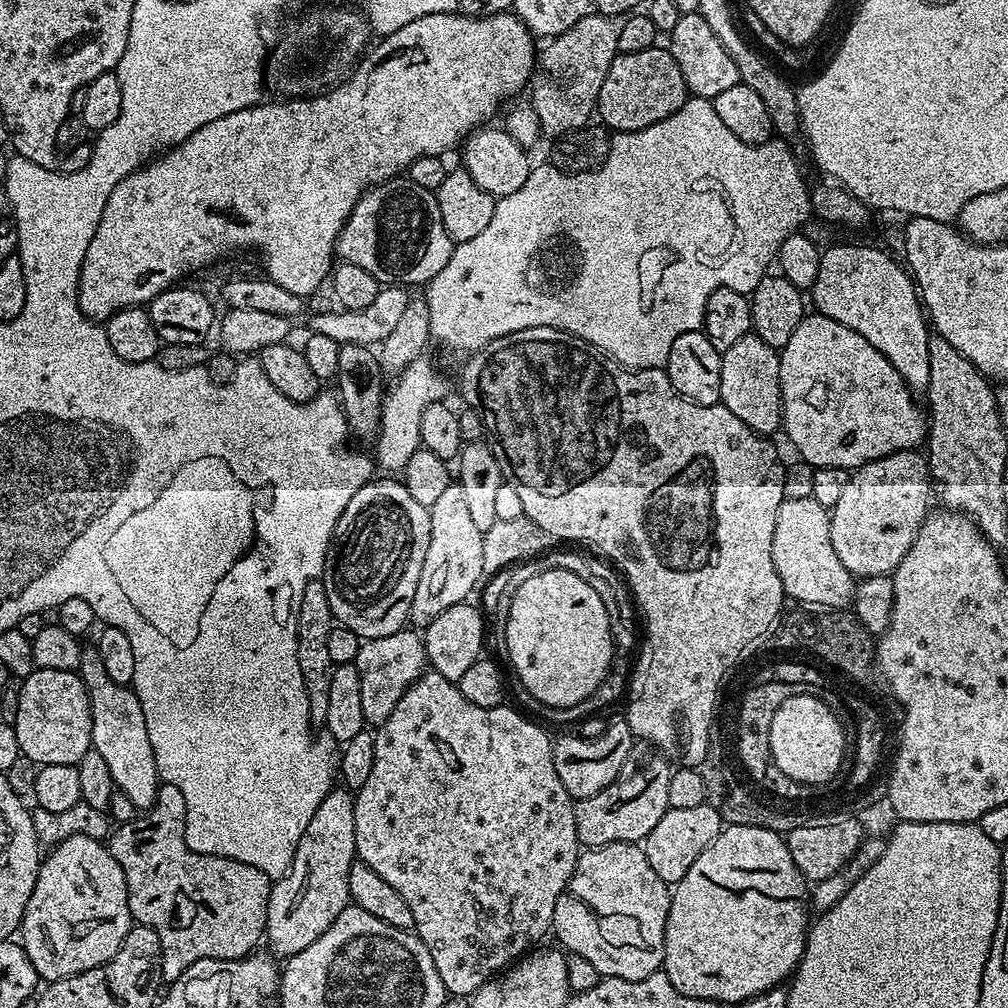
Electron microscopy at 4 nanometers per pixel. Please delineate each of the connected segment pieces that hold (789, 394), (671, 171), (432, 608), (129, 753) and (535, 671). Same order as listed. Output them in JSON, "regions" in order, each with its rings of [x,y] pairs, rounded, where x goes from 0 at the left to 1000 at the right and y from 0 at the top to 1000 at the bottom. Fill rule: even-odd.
{"regions":[[[[813,312],[799,313],[798,317],[792,319],[792,327],[788,327],[788,331],[784,331],[784,339],[780,339],[780,343],[773,346],[773,350],[772,375],[774,376],[774,420],[776,429],[782,432],[783,438],[790,443],[789,451],[801,460],[805,460],[807,464],[831,462],[832,464],[848,466],[857,460],[862,460],[871,454],[882,452],[888,448],[912,445],[918,439],[919,409],[914,402],[912,405],[905,395],[907,393],[906,386],[901,384],[901,380],[895,375],[895,371],[891,371],[891,367],[887,367],[887,363],[883,363],[881,356],[871,347],[867,347],[867,343],[863,343],[863,339],[859,339],[859,335],[855,335],[855,331],[843,327],[843,323],[835,323],[835,319],[827,319],[827,315],[819,315]]],[[[684,94],[683,100],[673,108],[669,113],[665,113],[665,117],[657,117],[657,121],[649,121],[649,125],[641,125],[637,129],[629,129],[628,131],[613,131],[607,135],[607,144],[605,145],[605,153],[601,157],[601,161],[597,166],[592,167],[589,171],[576,171],[574,173],[564,173],[553,167],[547,161],[536,163],[525,170],[522,181],[518,181],[518,185],[514,185],[514,188],[510,188],[510,192],[505,194],[497,194],[493,197],[490,204],[490,216],[486,216],[486,220],[478,227],[471,236],[466,236],[466,240],[458,240],[449,245],[446,252],[446,260],[442,260],[442,264],[438,264],[437,273],[430,278],[431,282],[431,305],[433,305],[433,328],[428,331],[430,338],[437,338],[440,341],[445,341],[448,345],[453,345],[459,351],[467,351],[474,348],[476,345],[481,345],[484,340],[490,335],[501,333],[502,331],[510,331],[514,327],[522,327],[523,325],[553,325],[559,329],[563,329],[566,333],[572,333],[587,341],[595,349],[601,353],[609,353],[612,361],[628,367],[638,367],[640,365],[659,365],[663,360],[663,352],[665,351],[665,343],[669,343],[669,338],[673,336],[673,331],[689,326],[692,319],[698,316],[698,305],[704,296],[704,292],[708,292],[708,288],[713,286],[727,286],[739,292],[745,292],[752,280],[756,280],[758,274],[763,273],[764,267],[767,265],[772,248],[776,244],[776,240],[780,240],[780,236],[784,236],[784,232],[795,229],[803,221],[804,215],[807,213],[806,195],[804,187],[798,184],[798,175],[794,172],[794,167],[790,164],[790,155],[781,147],[779,140],[774,137],[761,139],[759,143],[741,143],[736,141],[736,137],[732,137],[725,131],[716,121],[716,117],[712,117],[712,113],[708,109],[705,98],[696,95]]],[[[445,478],[438,494],[431,498],[431,502],[425,505],[427,510],[427,543],[423,546],[423,554],[419,557],[419,569],[415,569],[415,585],[411,585],[411,597],[405,606],[406,616],[414,624],[420,625],[425,622],[438,605],[446,605],[446,601],[459,599],[465,594],[464,591],[472,583],[475,575],[481,574],[478,565],[478,534],[480,530],[474,526],[474,521],[466,515],[464,500],[458,482],[454,478]]],[[[94,641],[83,643],[77,670],[87,686],[91,705],[91,742],[105,755],[114,785],[127,793],[135,804],[151,801],[161,777],[155,757],[149,728],[145,728],[145,711],[141,709],[135,688],[126,679],[113,677],[101,661],[99,646]]],[[[562,564],[522,573],[498,620],[504,655],[516,679],[540,702],[564,702],[589,688],[609,658],[604,609],[589,581]]]]}

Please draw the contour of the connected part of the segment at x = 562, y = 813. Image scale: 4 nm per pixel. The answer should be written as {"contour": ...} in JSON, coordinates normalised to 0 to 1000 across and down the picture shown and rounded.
{"contour":[[[422,666],[399,688],[391,708],[383,712],[381,718],[372,723],[371,761],[367,763],[367,772],[352,787],[351,793],[351,835],[355,852],[363,855],[367,863],[373,864],[385,878],[391,879],[395,887],[407,899],[411,907],[412,926],[427,942],[431,950],[431,962],[438,970],[441,985],[448,990],[464,990],[493,966],[500,964],[513,950],[521,947],[529,939],[531,933],[545,928],[550,911],[550,899],[562,883],[565,871],[571,862],[571,856],[577,844],[573,823],[569,815],[569,795],[567,789],[558,780],[554,764],[550,764],[548,747],[549,731],[543,730],[528,714],[523,714],[516,706],[505,700],[479,702],[462,696],[455,682],[449,676],[438,673],[438,669]]]}

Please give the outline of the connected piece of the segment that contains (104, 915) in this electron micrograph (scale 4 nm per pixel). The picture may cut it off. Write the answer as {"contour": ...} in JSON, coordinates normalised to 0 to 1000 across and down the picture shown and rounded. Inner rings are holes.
{"contour":[[[73,827],[73,831],[65,831],[49,845],[52,846],[49,849],[47,846],[40,854],[38,875],[34,875],[34,887],[30,887],[30,895],[26,895],[18,922],[19,936],[24,938],[37,969],[44,974],[81,966],[109,954],[123,937],[125,927],[133,920],[127,898],[125,867],[121,859],[113,855],[113,847],[109,847],[106,836],[85,831],[85,827]]]}

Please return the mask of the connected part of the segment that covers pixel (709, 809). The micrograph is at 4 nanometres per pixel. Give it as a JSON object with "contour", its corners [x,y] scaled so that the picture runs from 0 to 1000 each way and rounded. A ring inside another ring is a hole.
{"contour":[[[704,797],[696,800],[688,800],[678,804],[664,802],[663,807],[645,823],[643,830],[637,834],[637,840],[641,847],[641,855],[645,855],[649,867],[657,871],[664,879],[669,879],[677,871],[681,871],[681,863],[688,859],[692,847],[712,831],[716,820],[714,804]]]}

